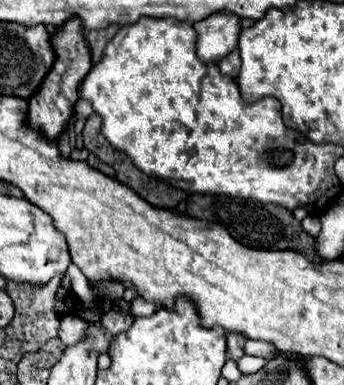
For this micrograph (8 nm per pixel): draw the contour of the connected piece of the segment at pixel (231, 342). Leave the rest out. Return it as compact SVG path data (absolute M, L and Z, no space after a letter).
M233 331L227 333L227 355L229 355L229 359L237 361L237 359L243 357L243 345L245 345L245 341L247 339L241 333L233 333Z

